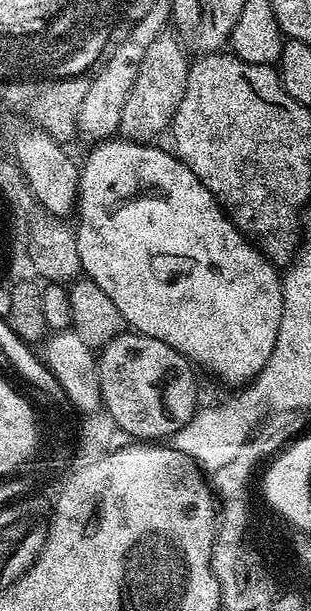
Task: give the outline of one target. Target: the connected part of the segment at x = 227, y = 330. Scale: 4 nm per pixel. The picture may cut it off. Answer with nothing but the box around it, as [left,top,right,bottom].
[75,138,283,384]

